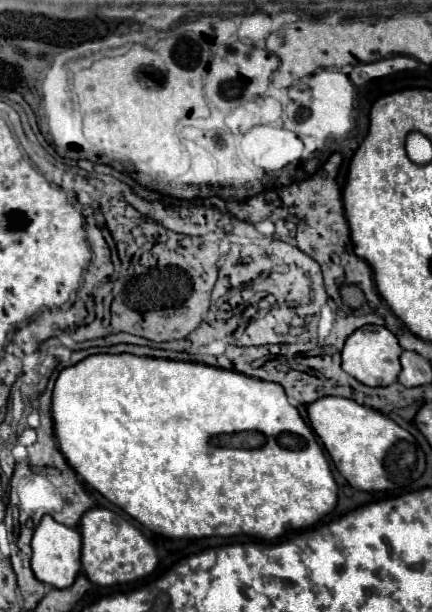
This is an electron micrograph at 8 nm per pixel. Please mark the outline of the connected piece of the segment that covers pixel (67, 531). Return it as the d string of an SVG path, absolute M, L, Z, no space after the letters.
M45 516L33 534L31 548L31 570L39 582L55 588L69 588L75 582L81 568L81 534L77 530L55 522L51 516Z

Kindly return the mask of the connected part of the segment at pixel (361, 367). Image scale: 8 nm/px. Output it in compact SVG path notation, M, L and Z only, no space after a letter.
M363 326L355 330L343 346L343 370L357 378L365 386L389 386L397 380L399 376L399 356L401 356L401 346L395 338L393 332L389 332L385 326Z

